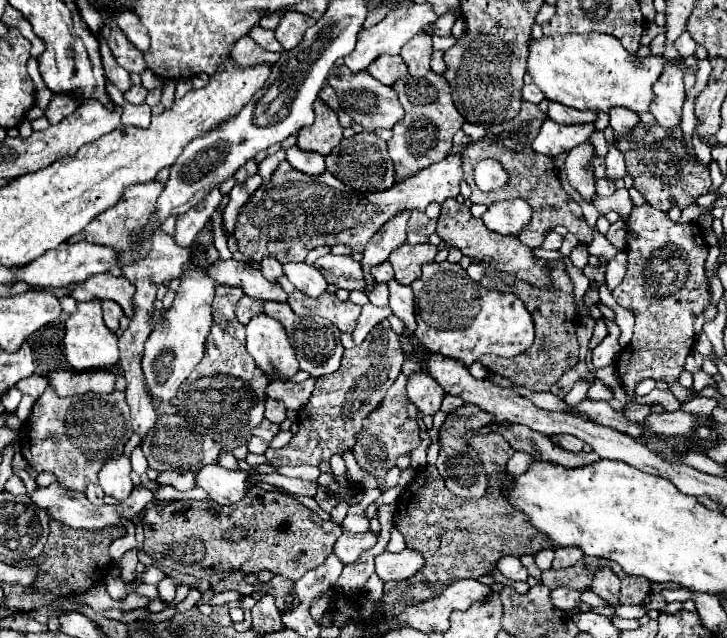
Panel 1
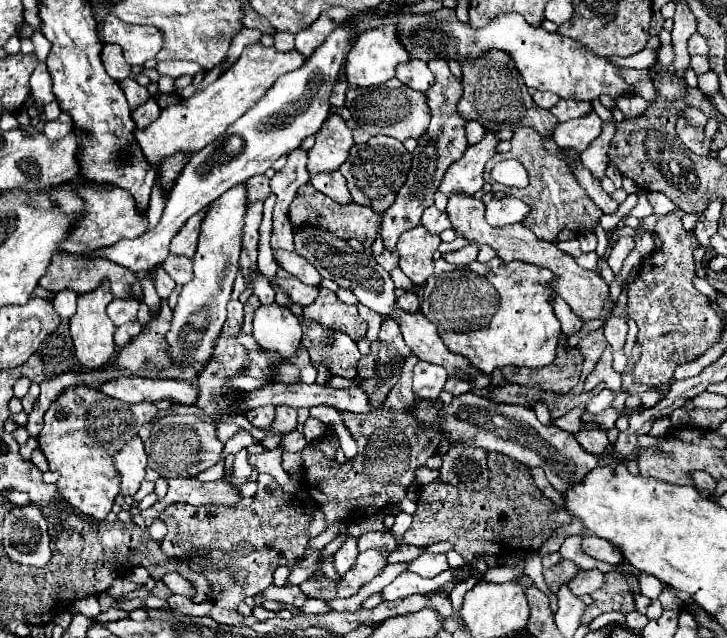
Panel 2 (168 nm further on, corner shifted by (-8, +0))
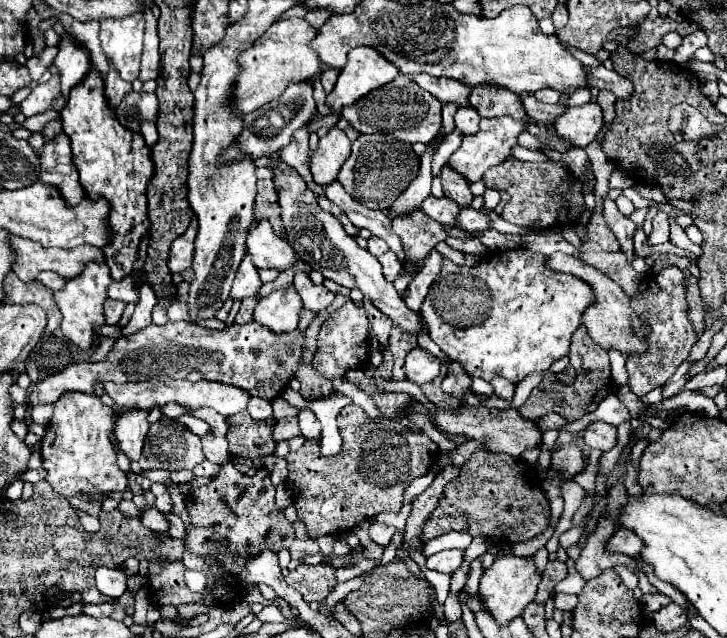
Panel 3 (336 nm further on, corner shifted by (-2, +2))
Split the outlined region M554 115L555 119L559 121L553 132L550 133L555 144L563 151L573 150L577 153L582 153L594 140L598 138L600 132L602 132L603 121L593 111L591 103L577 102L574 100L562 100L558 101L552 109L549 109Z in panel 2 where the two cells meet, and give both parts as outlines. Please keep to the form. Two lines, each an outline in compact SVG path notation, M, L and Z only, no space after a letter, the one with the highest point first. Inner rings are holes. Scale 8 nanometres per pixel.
M560 99L549 111L552 112L552 115L554 115L557 121L566 122L571 121L571 119L584 117L584 114L593 111L593 107L591 103Z
M594 111L584 117L559 122L550 133L555 144L563 151L573 150L582 153L602 132L603 121Z

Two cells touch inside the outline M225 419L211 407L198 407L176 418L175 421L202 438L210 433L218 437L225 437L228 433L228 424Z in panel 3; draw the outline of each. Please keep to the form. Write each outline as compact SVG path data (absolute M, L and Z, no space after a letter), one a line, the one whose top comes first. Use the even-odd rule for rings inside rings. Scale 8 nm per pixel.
M198 407L194 410L191 409L188 414L206 421L211 427L211 433L215 436L225 437L226 433L228 433L226 418L211 407Z
M185 414L176 418L175 421L181 424L181 426L185 426L186 429L195 433L200 438L205 437L211 433L210 425L198 417Z

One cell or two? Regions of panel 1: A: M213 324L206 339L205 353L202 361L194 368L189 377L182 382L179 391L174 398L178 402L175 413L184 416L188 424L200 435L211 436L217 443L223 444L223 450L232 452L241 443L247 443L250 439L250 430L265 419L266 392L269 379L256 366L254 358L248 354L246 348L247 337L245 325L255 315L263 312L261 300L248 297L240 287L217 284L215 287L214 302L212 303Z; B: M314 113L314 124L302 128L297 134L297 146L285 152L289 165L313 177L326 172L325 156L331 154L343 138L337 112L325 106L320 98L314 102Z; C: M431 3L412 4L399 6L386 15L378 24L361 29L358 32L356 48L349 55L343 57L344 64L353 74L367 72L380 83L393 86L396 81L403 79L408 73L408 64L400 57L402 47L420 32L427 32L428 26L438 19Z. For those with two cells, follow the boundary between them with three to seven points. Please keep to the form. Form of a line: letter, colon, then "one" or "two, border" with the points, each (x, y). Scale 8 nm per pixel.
A: two, border (244, 294), (235, 303), (233, 309), (235, 318), (244, 325)
B: two, border (297, 145), (302, 150), (314, 151), (324, 156)
C: two, border (399, 56), (387, 53), (381, 54), (367, 68), (367, 71)

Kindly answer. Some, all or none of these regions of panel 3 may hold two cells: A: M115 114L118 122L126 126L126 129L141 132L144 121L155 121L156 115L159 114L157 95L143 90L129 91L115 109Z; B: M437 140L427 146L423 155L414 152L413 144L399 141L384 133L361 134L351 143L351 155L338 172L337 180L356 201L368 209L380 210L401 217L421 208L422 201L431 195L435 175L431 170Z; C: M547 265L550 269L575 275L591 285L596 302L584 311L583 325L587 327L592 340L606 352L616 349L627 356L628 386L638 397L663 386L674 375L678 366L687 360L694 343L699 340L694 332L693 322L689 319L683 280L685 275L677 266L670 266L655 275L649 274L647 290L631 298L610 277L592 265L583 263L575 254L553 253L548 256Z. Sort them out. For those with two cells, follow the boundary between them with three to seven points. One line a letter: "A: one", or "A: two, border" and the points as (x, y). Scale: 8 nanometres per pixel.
A: one
B: two, border (419, 156), (418, 173), (390, 206), (391, 210)
C: two, border (631, 298), (630, 307), (650, 330), (646, 335), (646, 350), (626, 355)

